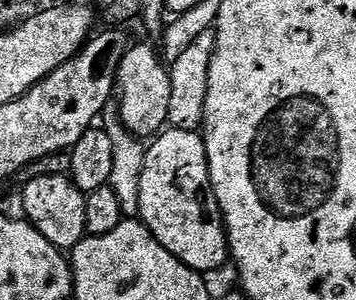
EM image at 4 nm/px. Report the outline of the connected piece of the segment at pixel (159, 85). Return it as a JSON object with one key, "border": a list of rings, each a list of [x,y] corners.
{"border":[[[146,44],[130,46],[120,61],[117,76],[119,118],[127,130],[140,139],[154,138],[168,124],[171,90],[171,75],[160,50],[154,44]]]}

